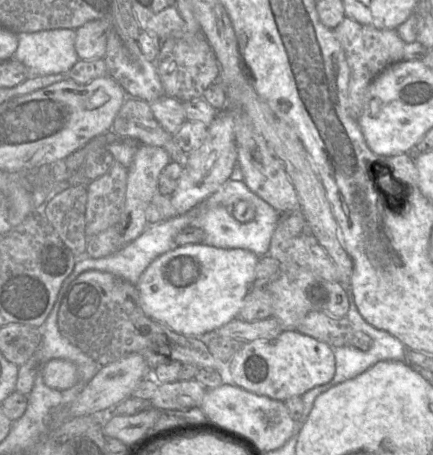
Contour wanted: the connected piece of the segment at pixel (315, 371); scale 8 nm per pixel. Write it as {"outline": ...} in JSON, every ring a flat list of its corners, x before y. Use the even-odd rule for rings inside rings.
{"outline":[[283,330,272,340,246,342,228,363,230,381,258,395,286,401,329,383,335,375,334,349,298,330]]}

